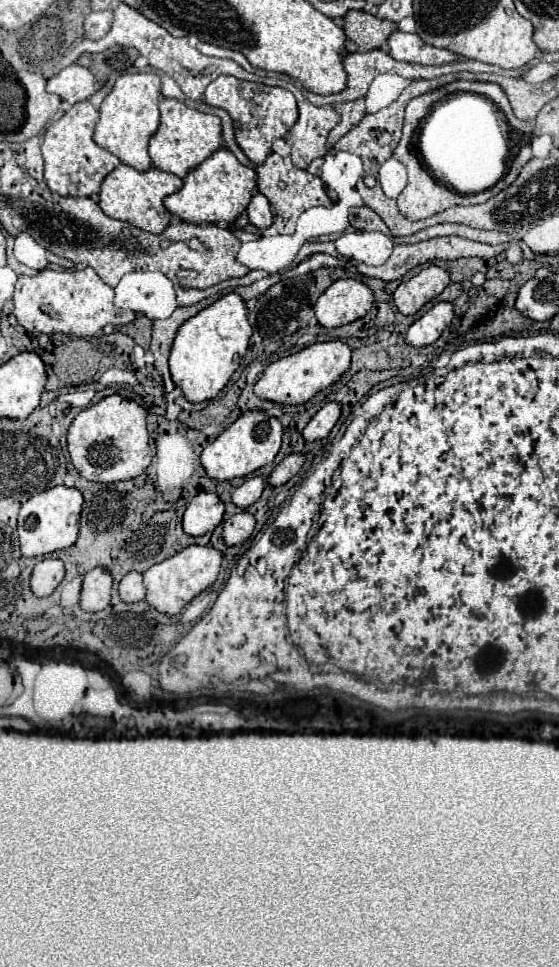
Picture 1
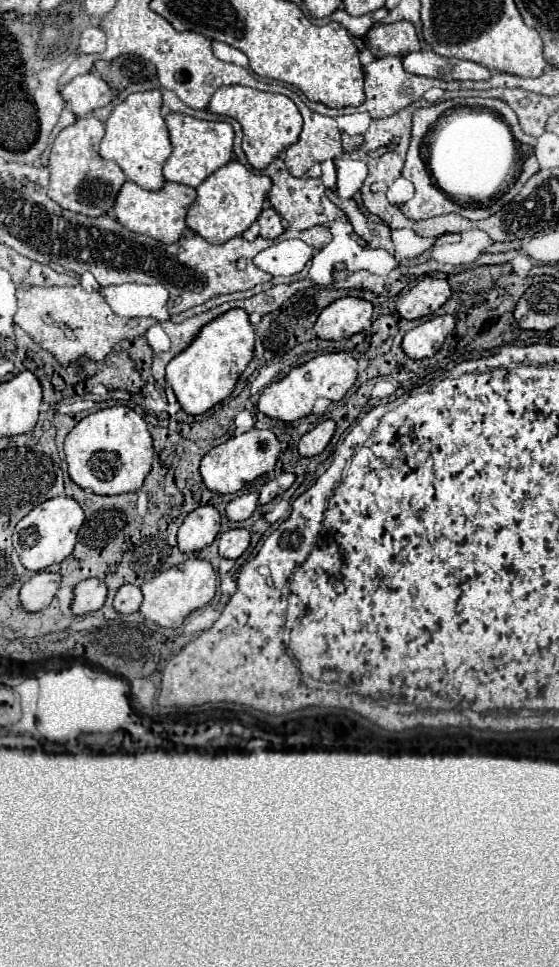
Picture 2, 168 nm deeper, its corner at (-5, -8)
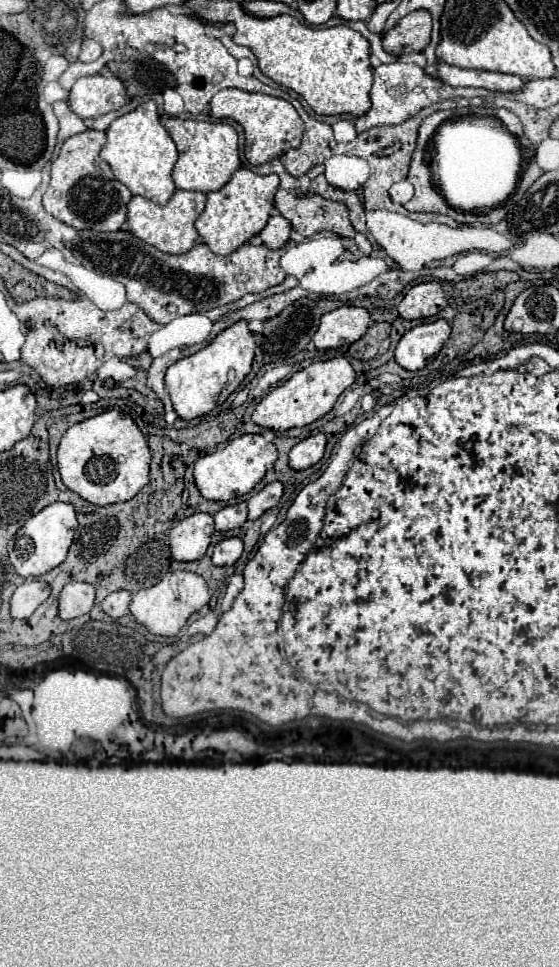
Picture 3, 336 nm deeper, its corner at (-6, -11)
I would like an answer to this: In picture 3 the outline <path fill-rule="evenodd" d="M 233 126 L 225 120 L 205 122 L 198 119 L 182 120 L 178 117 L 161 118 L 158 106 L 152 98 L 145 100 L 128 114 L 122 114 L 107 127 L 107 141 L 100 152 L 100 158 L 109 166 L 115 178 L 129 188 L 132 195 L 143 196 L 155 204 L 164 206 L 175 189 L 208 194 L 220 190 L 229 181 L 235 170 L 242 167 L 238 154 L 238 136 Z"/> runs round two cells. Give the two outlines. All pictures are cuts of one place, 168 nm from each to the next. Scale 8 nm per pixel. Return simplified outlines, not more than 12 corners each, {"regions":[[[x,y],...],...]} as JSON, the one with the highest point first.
{"regions":[[[152,98],[107,127],[100,158],[164,206],[177,147]],[[165,116],[176,189],[220,190],[242,167],[227,121]]]}

